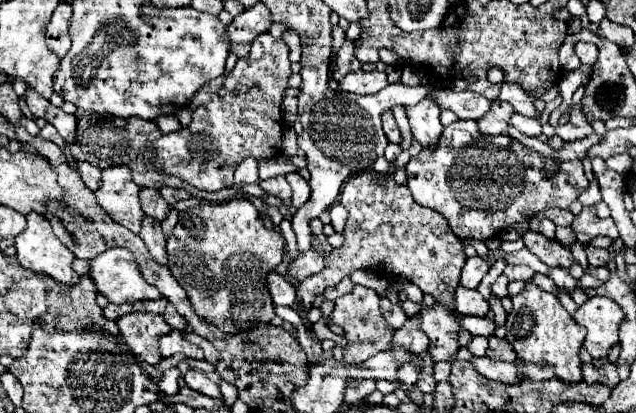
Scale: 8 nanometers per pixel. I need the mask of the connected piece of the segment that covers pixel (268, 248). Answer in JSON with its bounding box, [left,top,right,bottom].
[167,196,285,334]

